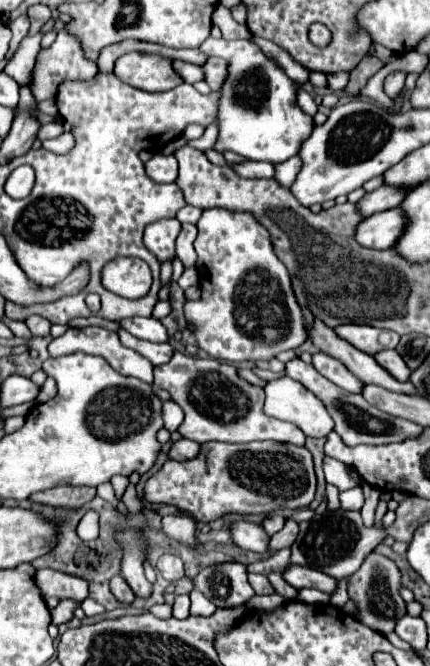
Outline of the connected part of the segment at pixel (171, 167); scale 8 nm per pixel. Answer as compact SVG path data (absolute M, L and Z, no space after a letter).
M156 154L154 158L150 158L146 164L146 174L154 180L154 182L174 182L176 174L178 174L178 166L176 166L176 158L170 154L170 156L160 156Z

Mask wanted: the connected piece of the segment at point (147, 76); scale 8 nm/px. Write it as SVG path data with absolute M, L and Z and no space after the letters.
M138 52L120 56L116 60L114 74L122 82L146 92L164 92L182 84L182 78L172 70L168 58Z

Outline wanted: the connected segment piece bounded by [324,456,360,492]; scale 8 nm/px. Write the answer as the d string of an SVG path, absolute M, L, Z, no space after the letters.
M324 456L324 472L326 472L326 482L335 485L340 492L360 485L359 481L350 476L348 466L338 462L336 458Z

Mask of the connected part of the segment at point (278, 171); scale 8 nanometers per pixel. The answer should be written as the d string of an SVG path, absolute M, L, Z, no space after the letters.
M298 156L294 158L288 158L286 162L280 162L280 164L274 164L274 180L284 186L284 188L290 188L294 184L294 178L298 176L300 172L300 166L302 166L302 160Z

